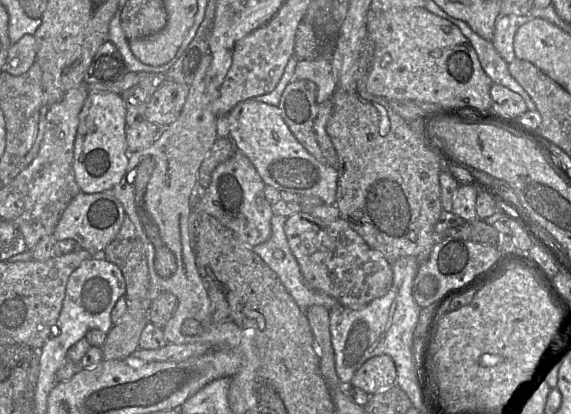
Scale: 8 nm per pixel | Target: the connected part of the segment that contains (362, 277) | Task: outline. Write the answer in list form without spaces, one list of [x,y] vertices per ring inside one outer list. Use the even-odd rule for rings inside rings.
[[[300,211],[286,218],[284,232],[307,285],[335,298],[343,307],[361,309],[391,288],[392,264],[369,247],[345,220],[323,220]]]

